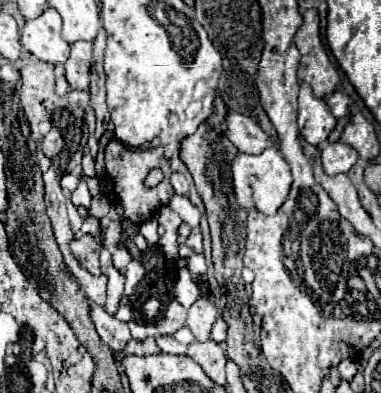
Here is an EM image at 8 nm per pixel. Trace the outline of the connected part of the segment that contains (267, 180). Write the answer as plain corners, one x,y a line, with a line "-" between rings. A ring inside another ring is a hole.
269,146
261,154
237,154
231,162
231,180
237,204
245,210
257,210
263,214
275,214
279,210
293,182
289,164
275,146

